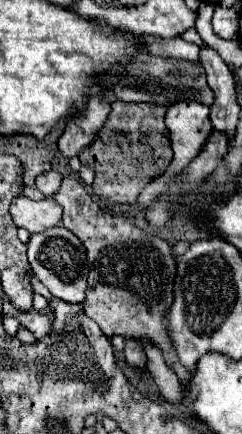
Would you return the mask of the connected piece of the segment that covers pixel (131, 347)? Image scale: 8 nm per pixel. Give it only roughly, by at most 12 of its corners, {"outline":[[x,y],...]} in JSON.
{"outline":[[130,338],[126,340],[126,360],[136,368],[146,368],[142,348]]}

